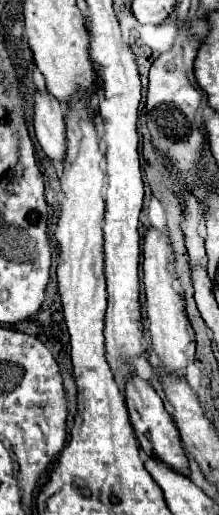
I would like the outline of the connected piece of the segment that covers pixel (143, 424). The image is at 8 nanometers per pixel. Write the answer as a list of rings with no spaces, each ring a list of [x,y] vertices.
[[[132,373],[130,379],[124,385],[124,399],[126,399],[126,407],[128,407],[128,413],[130,413],[130,421],[134,425],[136,437],[140,441],[140,447],[148,455],[158,457],[164,463],[168,463],[172,469],[188,475],[188,459],[186,459],[184,451],[182,451],[176,425],[174,425],[172,417],[168,415],[168,411],[164,409],[164,403],[156,395],[156,391],[152,389],[152,385],[148,381],[144,381],[142,377],[138,377],[138,373]]]

